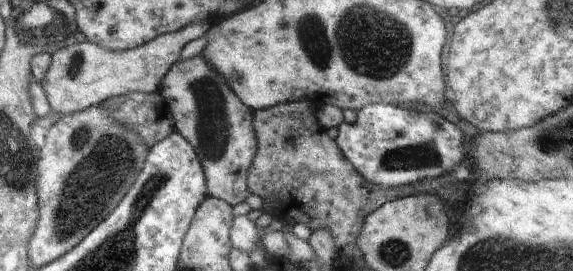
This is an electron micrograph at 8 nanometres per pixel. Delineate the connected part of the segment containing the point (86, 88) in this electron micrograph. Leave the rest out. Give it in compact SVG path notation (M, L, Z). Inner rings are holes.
M193 21L181 30L163 33L145 44L122 51L114 51L105 45L86 41L75 42L59 52L52 53L47 78L41 84L52 110L61 115L70 115L113 97L133 93L157 94L170 66L180 60L185 44L207 34L211 28L210 23Z

